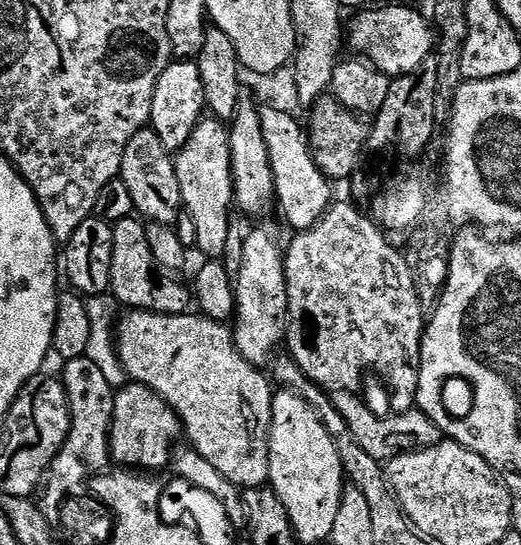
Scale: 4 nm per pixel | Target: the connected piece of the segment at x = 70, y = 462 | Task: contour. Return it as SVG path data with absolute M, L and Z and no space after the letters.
M86 355L67 360L63 364L62 382L68 394L68 404L72 410L70 433L62 445L62 449L54 457L48 467L44 482L36 487L35 498L42 501L45 508L58 505L61 498L69 493L80 493L91 484L98 475L109 470L108 463L113 462L110 449L110 429L114 417L114 401L116 391L105 380L105 375L87 359Z

